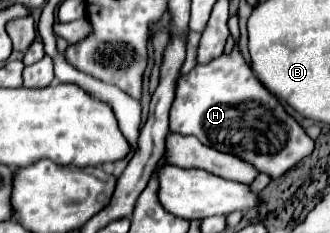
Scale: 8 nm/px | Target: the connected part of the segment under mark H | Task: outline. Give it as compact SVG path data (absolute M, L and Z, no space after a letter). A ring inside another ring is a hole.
M238 47L230 55L212 59L204 65L196 65L188 75L182 75L176 89L176 99L170 109L170 131L180 135L194 135L204 145L214 147L222 153L230 153L240 157L242 161L254 165L258 173L270 175L270 179L280 177L290 167L294 167L300 159L314 151L314 141L306 135L306 131L284 111L278 99L254 77L252 69L244 61Z

